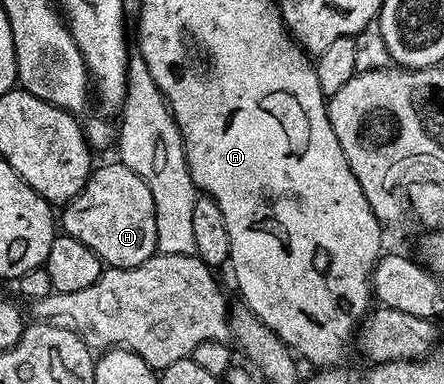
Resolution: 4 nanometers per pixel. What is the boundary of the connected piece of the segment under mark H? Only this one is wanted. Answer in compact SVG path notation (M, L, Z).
M121 161L95 167L85 187L73 200L65 203L63 210L60 214L63 233L86 244L111 269L138 267L157 253L152 192L148 184Z

